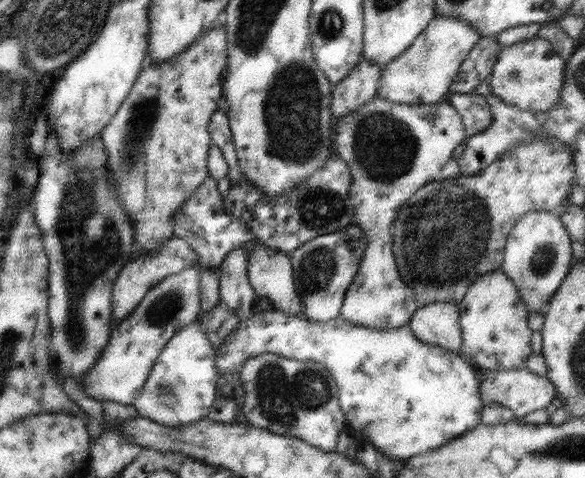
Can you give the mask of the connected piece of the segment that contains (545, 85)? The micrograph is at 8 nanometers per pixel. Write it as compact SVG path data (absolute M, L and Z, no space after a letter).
M537 35L532 37L530 45L534 47L532 53L524 51L524 42L503 47L493 65L489 84L496 97L519 107L520 110L548 112L560 101L567 62L559 57L552 48L552 44L542 37Z

